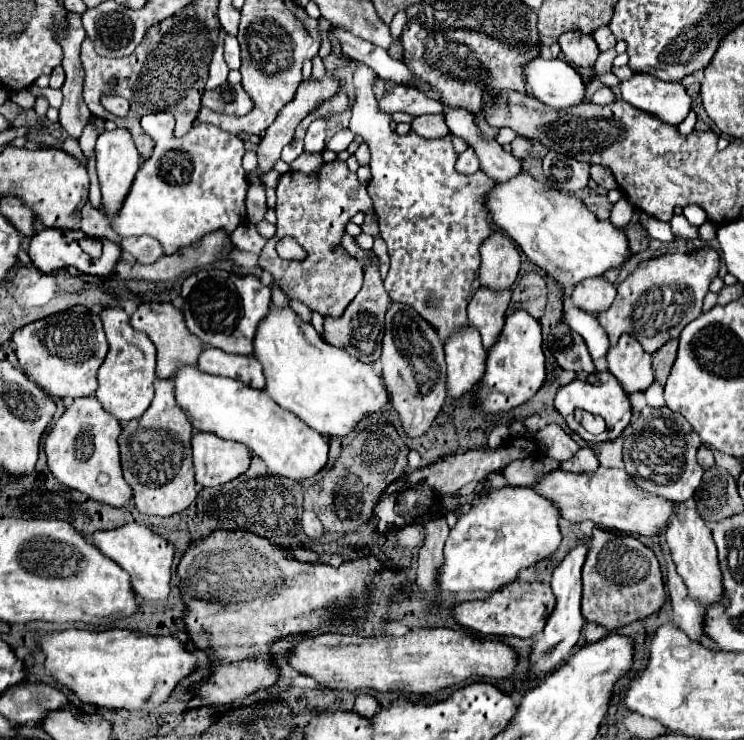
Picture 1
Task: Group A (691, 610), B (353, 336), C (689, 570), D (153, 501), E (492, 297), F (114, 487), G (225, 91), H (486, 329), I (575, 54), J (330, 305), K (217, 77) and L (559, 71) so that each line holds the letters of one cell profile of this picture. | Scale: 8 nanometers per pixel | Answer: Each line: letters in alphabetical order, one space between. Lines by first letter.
A
B
C
D
E H
F
G
I
J
K
L

